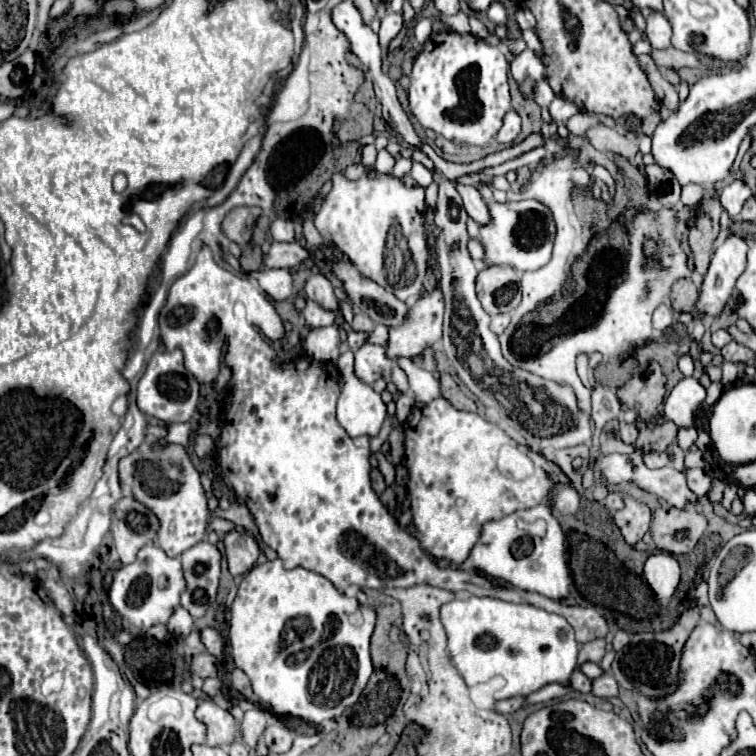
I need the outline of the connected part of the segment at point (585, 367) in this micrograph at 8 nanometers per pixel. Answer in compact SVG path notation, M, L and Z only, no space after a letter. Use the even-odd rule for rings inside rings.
M579 354L579 356L577 356L577 374L579 374L581 382L583 382L589 390L593 390L595 378L593 378L593 374L591 374L591 370L589 370L589 356L587 356L587 354Z

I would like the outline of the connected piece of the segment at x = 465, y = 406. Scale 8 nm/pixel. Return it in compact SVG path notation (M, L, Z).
M447 372L441 374L441 396L443 396L443 398L449 398L449 402L453 402L453 406L457 406L459 410L467 410L467 412L475 412L475 410L477 410L475 402L473 402L471 398L467 398L467 396L459 390L457 382L455 382Z

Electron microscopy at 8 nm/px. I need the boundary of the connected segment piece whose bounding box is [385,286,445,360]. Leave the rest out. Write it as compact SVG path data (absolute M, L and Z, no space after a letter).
M437 286L433 292L423 292L409 304L403 324L389 328L389 340L385 352L391 360L399 356L415 358L425 348L433 346L441 338L443 328L443 292Z

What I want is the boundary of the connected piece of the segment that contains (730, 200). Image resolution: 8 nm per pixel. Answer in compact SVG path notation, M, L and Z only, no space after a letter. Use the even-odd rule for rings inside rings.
M735 180L721 190L719 200L721 200L721 206L729 212L729 216L735 218L735 216L739 216L739 212L741 212L743 204L747 202L749 196L751 196L751 192L747 190L747 184Z

